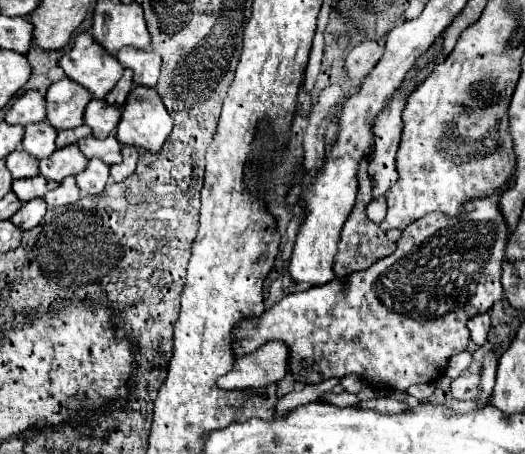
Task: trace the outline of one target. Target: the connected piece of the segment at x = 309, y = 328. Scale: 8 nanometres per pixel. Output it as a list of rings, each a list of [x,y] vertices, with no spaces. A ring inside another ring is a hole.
[[[498,194],[472,200],[464,208],[464,216],[448,218],[430,214],[418,222],[410,222],[398,240],[396,252],[374,262],[368,270],[348,276],[348,292],[344,292],[342,280],[332,280],[330,284],[284,296],[272,308],[264,310],[262,316],[244,318],[234,330],[234,356],[242,358],[270,340],[280,340],[290,352],[288,366],[292,368],[292,376],[302,384],[320,384],[334,376],[358,374],[370,386],[406,392],[412,384],[434,382],[444,374],[450,356],[462,352],[470,342],[466,322],[472,316],[488,312],[494,300],[504,298],[500,266],[508,232],[498,212]]]

